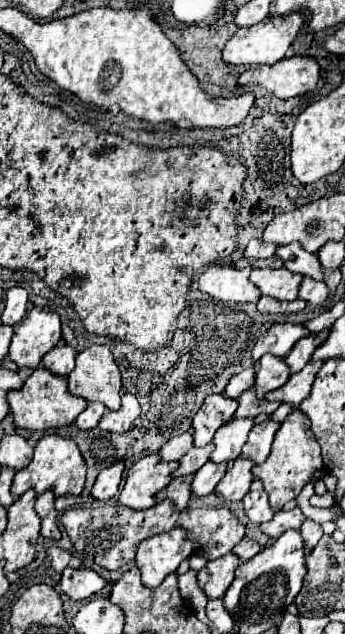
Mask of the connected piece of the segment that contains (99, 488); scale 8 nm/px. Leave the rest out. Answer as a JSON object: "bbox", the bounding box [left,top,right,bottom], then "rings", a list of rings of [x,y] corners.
{"bbox":[91,463,123,501],"rings":[[[115,463],[115,465],[103,469],[97,475],[97,481],[95,481],[93,489],[91,489],[93,499],[97,499],[97,501],[109,501],[109,499],[113,499],[115,493],[117,493],[117,489],[119,489],[121,475],[123,475],[123,465],[121,463]]]}

